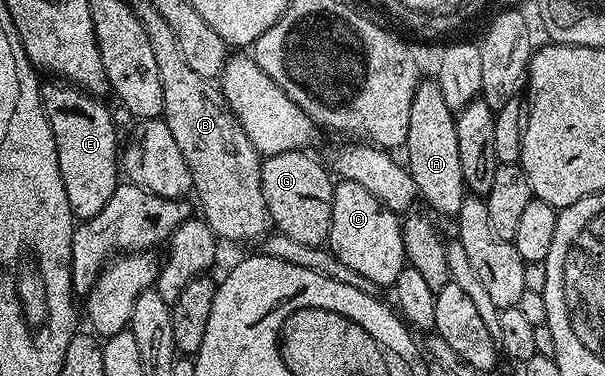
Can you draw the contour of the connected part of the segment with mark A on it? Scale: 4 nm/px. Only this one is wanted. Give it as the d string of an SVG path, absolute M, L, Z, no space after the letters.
M423 78L412 97L412 110L408 113L408 137L404 151L410 154L408 168L415 181L421 202L430 203L434 211L457 216L460 205L468 198L464 173L460 173L460 145L454 124L456 113L444 101L440 85L433 78Z

